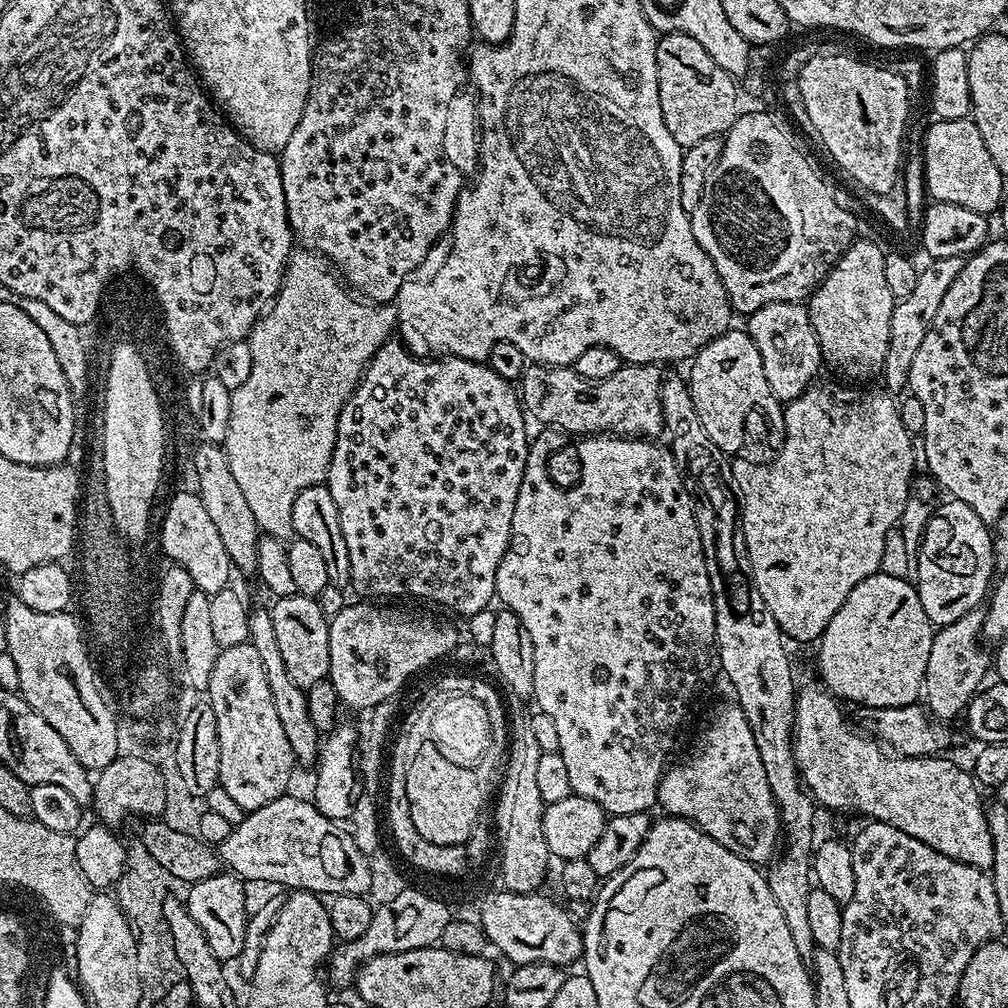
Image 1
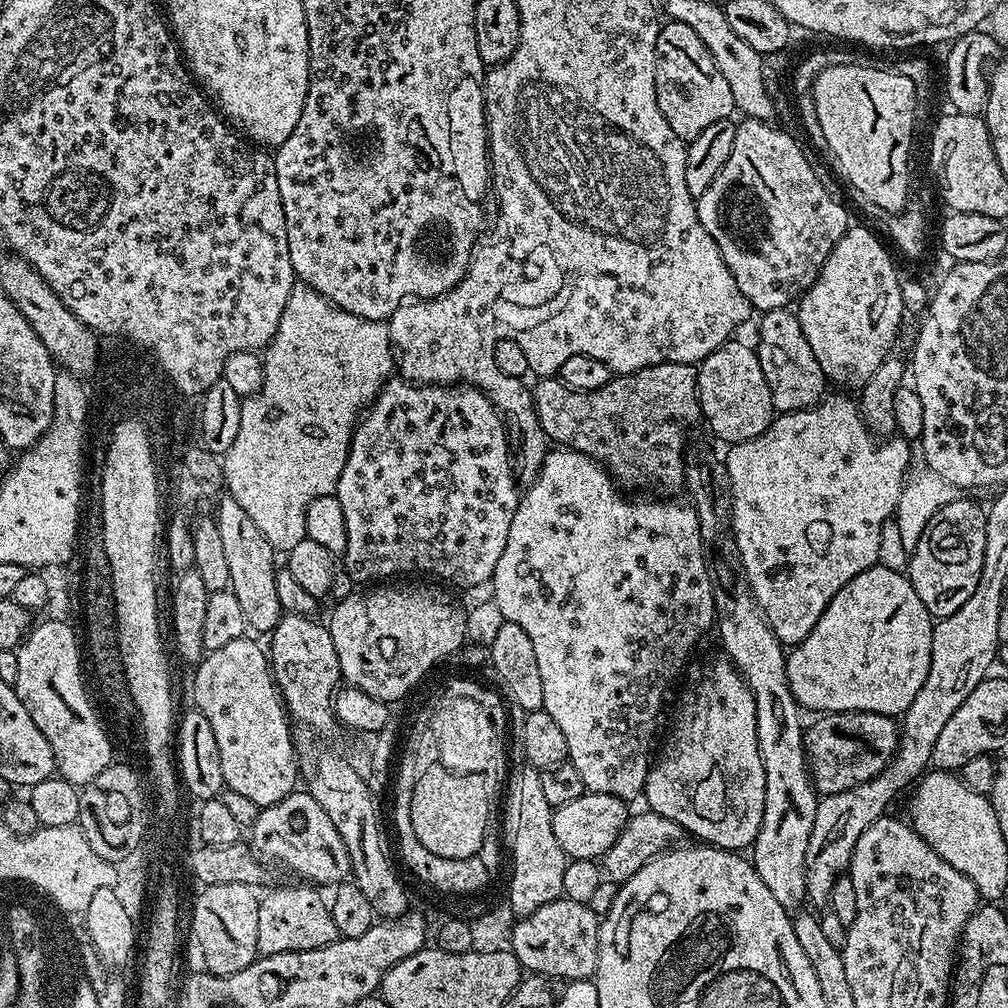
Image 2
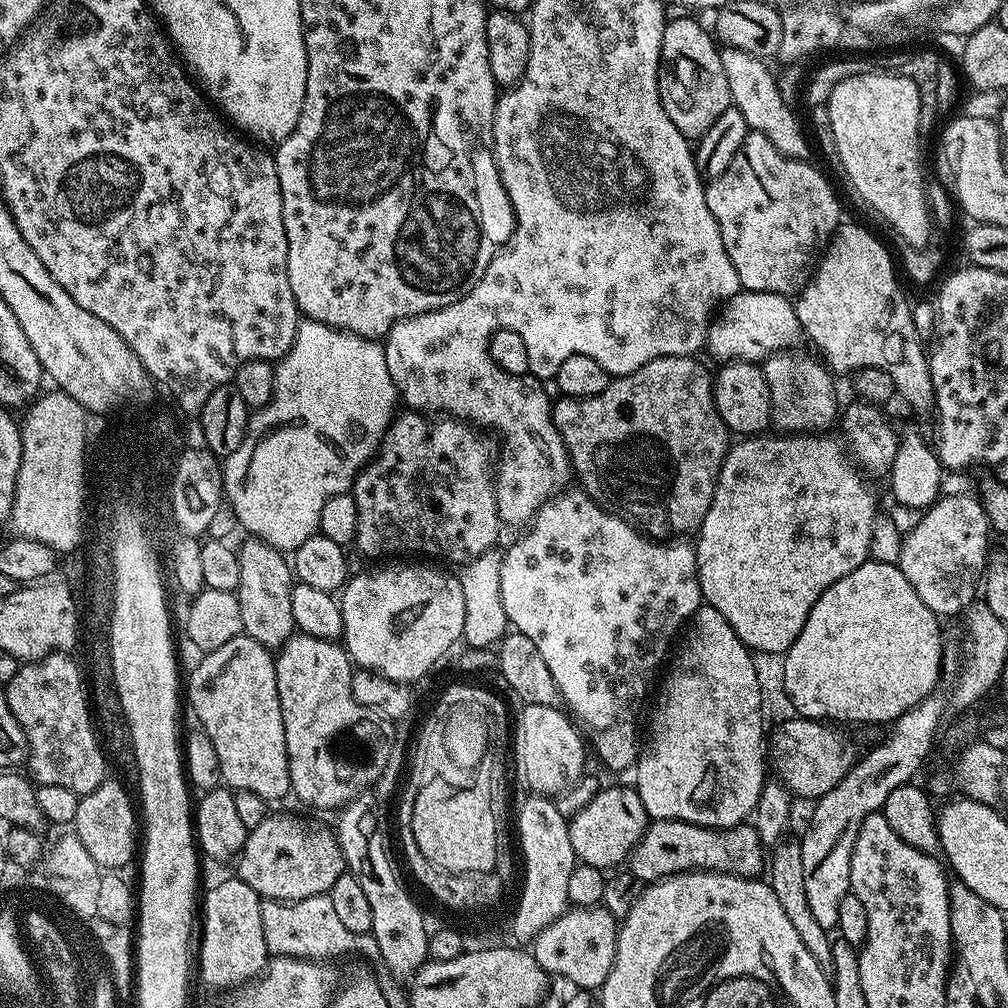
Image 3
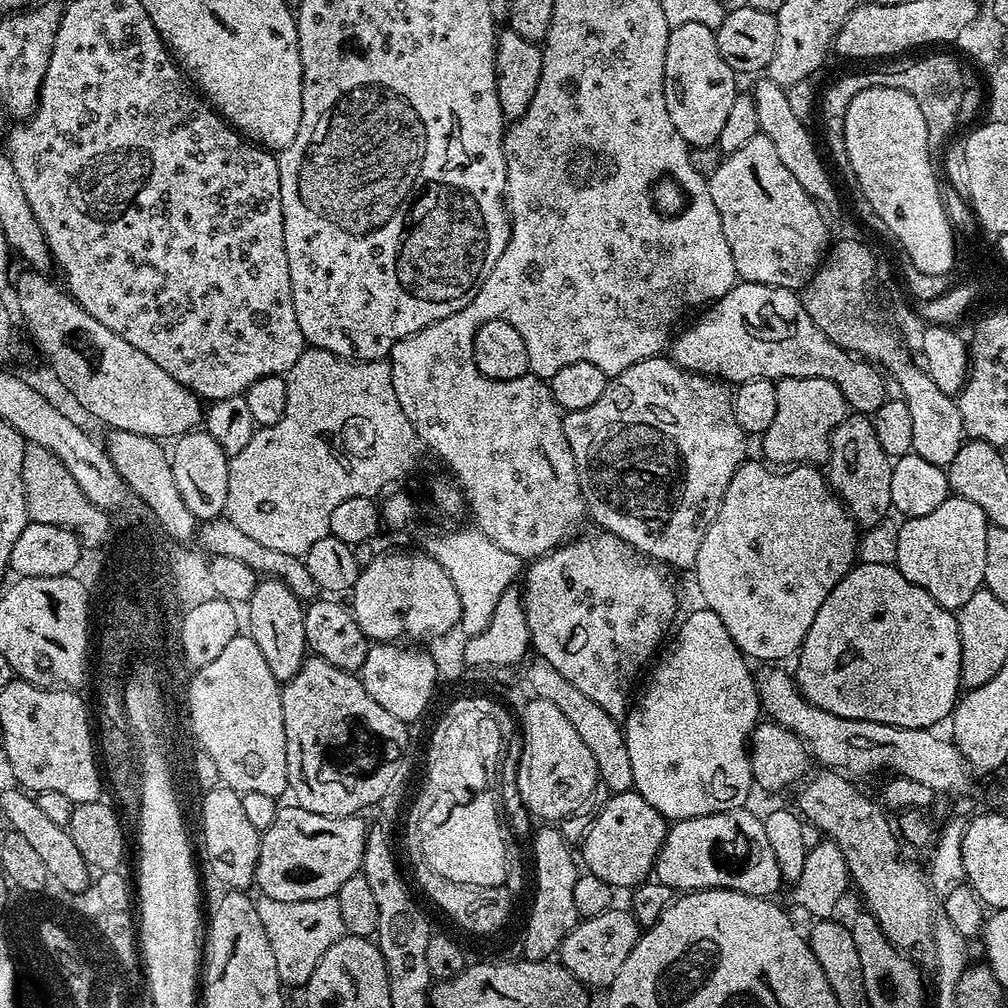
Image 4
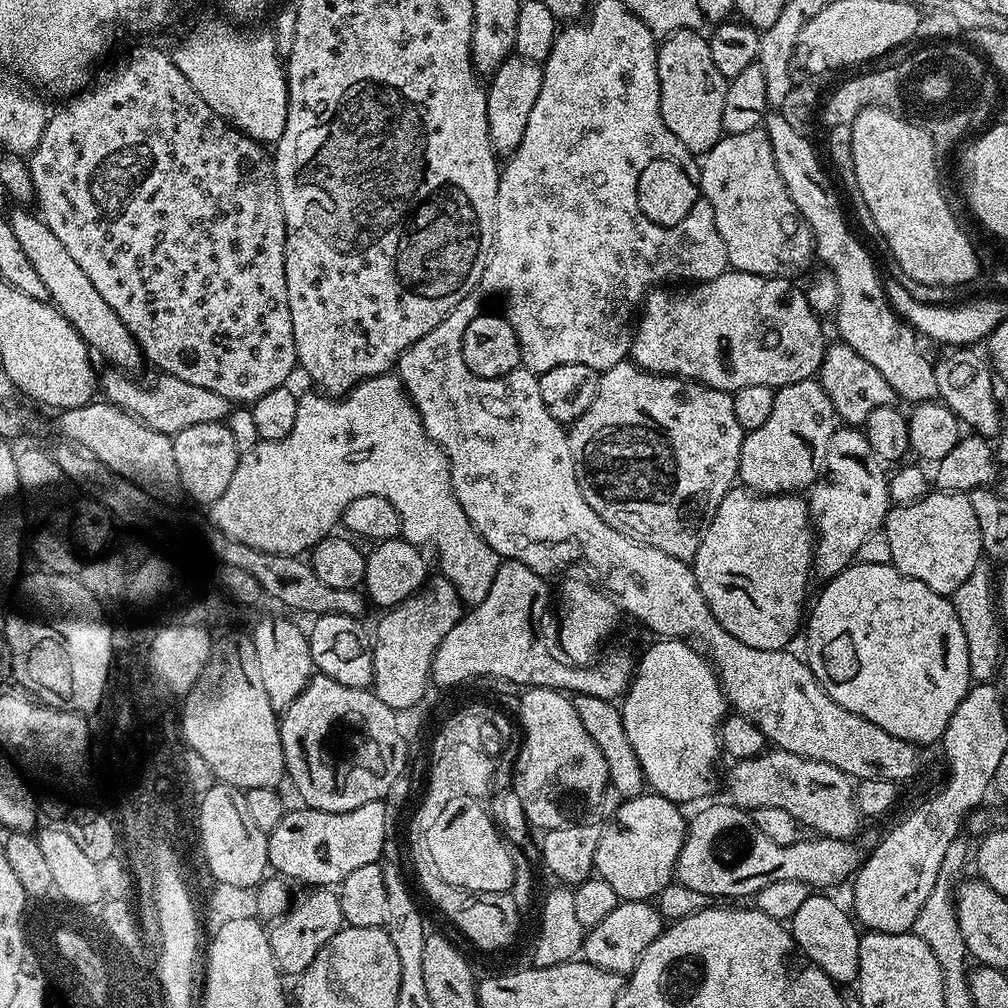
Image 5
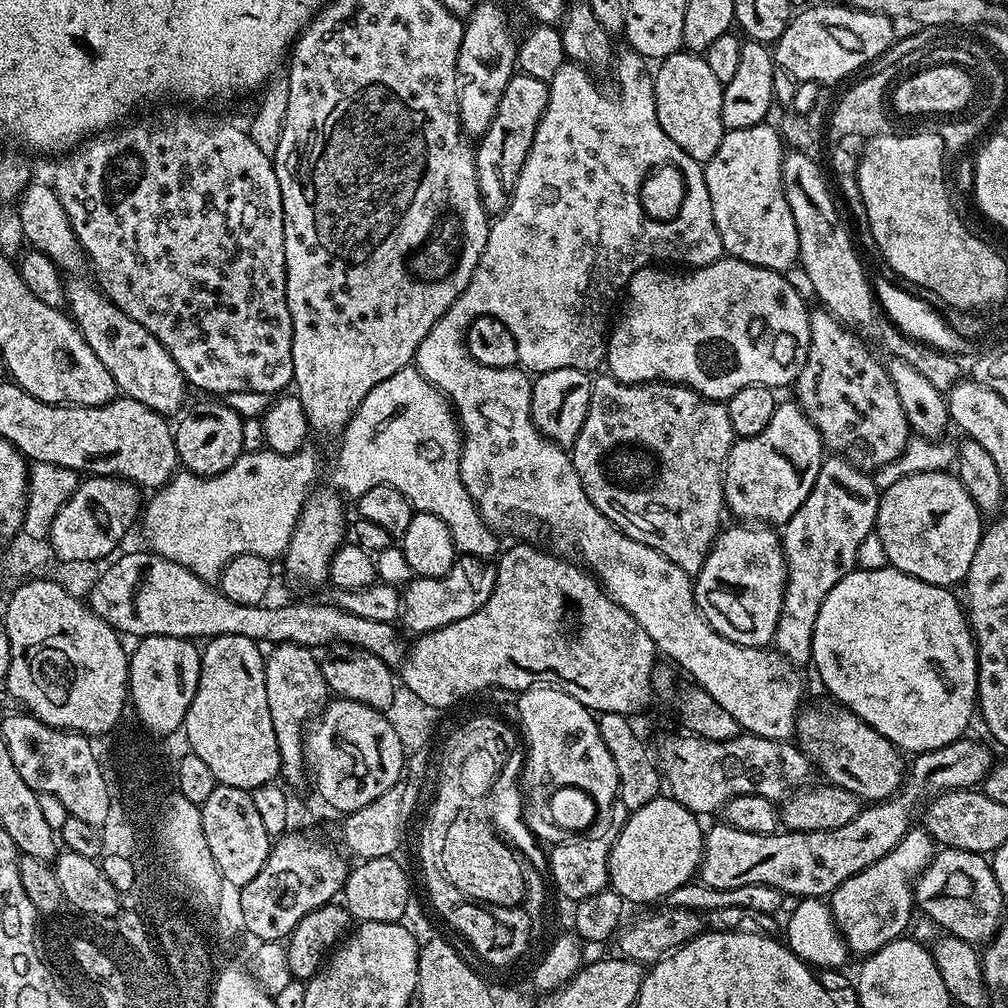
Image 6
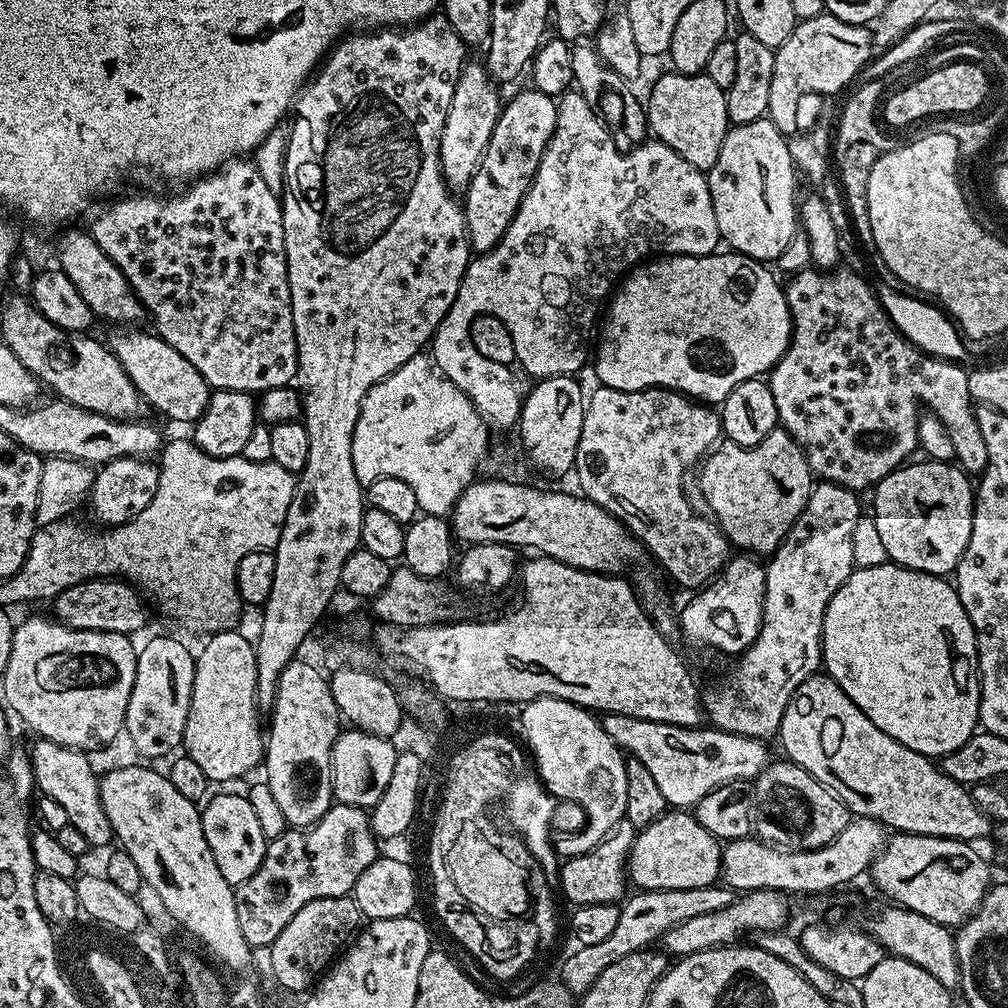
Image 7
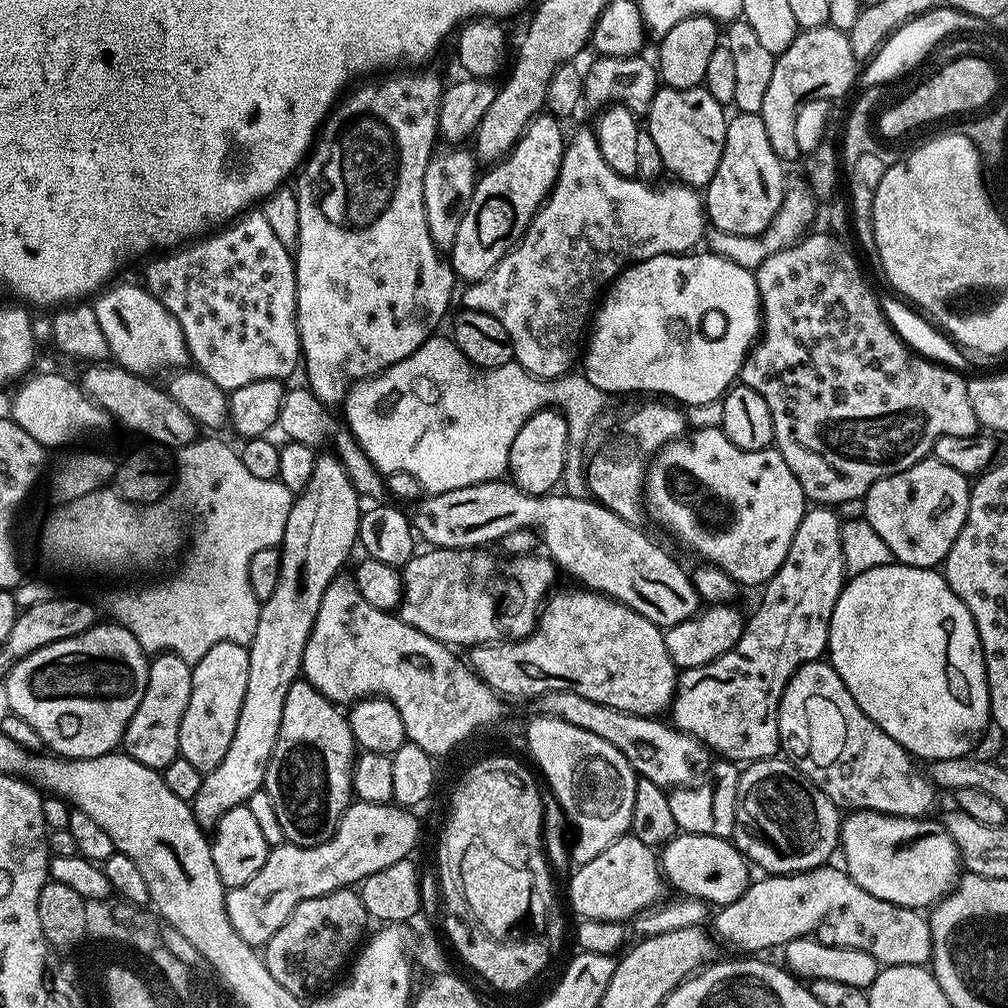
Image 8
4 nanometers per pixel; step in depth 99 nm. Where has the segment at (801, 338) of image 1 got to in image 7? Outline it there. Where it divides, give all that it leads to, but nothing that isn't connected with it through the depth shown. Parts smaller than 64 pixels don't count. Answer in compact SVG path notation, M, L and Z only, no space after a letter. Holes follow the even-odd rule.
M779 426L766 434L766 438L762 438L762 442L758 442L758 446L753 448L743 448L731 442L717 443L699 465L699 472L700 492L708 503L707 511L711 519L724 531L724 536L733 549L743 550L748 554L775 552L794 526L798 514L802 514L814 487L814 477L808 468L804 451L797 446L794 437Z

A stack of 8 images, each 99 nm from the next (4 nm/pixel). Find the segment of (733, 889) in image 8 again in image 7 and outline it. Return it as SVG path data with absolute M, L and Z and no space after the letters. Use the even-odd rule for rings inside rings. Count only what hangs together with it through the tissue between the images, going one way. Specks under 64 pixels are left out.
M668 810L645 828L639 829L632 842L632 850L628 853L626 876L636 883L637 889L650 890L690 890L698 886L710 886L717 883L722 876L722 844L715 836L711 836L695 815L688 810Z

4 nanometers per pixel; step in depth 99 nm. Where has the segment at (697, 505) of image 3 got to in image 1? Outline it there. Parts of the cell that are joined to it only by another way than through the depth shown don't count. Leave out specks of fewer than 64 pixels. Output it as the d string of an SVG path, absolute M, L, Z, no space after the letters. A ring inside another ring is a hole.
M529 363L518 381L518 395L522 407L540 426L567 432L573 437L611 434L629 438L656 438L664 432L664 415L660 401L661 369L654 364L624 364L618 374L610 374L605 380L587 380L576 373L572 366L549 366Z

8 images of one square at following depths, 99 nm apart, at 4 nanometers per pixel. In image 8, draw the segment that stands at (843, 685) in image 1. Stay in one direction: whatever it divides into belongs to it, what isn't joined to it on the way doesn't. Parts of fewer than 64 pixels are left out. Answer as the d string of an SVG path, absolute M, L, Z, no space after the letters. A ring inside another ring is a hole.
M893 562L886 566L878 566L874 570L866 570L866 574L851 577L840 592L838 602L834 606L834 614L830 618L826 656L832 669L838 674L838 678L842 678L846 690L850 690L854 702L858 702L860 709L880 729L886 734L890 734L890 738L894 738L894 742L901 744L907 752L912 753L913 757L919 758L921 761L924 759L924 762L931 762L942 758L967 756L975 749L972 747L983 738L984 731L990 728L988 679L984 669L984 655L976 623L970 610L966 610L966 606L958 598L958 594L954 594L954 590L950 590L950 586L936 568L915 568L909 564Z

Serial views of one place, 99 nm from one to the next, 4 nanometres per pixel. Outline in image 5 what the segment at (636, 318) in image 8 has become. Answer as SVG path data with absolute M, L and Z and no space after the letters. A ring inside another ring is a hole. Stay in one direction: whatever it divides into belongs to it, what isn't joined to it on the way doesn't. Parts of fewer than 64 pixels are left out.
M729 270L723 272L718 278L706 280L697 283L689 292L667 292L667 287L657 286L644 297L642 311L638 316L638 323L635 325L632 333L632 351L630 353L631 363L640 368L646 369L647 372L655 372L665 376L679 376L694 380L702 384L707 384L710 388L717 388L723 392L736 393L739 388L746 386L758 386L765 384L767 388L778 389L785 388L788 384L793 384L799 380L811 380L820 371L820 364L824 361L824 350L826 339L824 332L820 329L817 313L810 306L810 302L805 296L805 289L795 288L791 279L783 276L759 276L749 272L737 272Z

